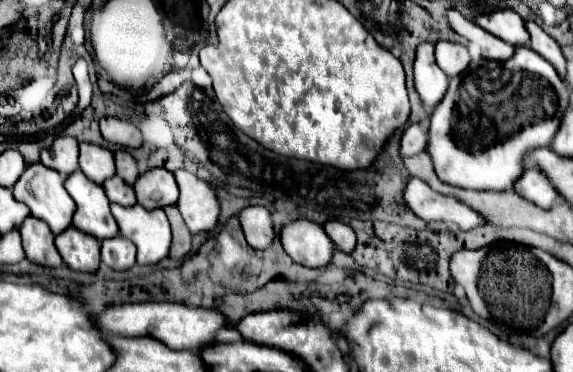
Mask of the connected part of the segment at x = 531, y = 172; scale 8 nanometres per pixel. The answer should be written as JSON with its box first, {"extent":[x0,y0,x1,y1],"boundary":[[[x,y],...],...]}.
{"extent":[513,167,557,209],"boundary":[[[535,167],[525,169],[525,173],[519,177],[519,183],[515,183],[513,191],[519,191],[519,195],[527,195],[531,203],[539,203],[539,207],[549,209],[557,197],[557,191],[549,183],[549,179]]]}

